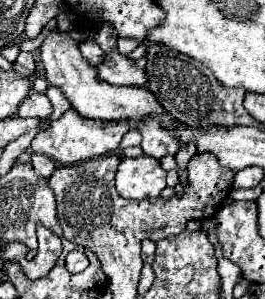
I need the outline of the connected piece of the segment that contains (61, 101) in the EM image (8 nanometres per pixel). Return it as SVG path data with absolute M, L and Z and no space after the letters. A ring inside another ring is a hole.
M49 86L47 88L47 92L45 92L47 96L49 96L49 100L51 100L51 104L53 104L53 112L49 114L49 122L53 122L53 120L57 120L57 118L61 118L61 114L65 114L71 106L69 106L69 102L67 102L67 98L65 98L65 94L61 94L55 86Z

